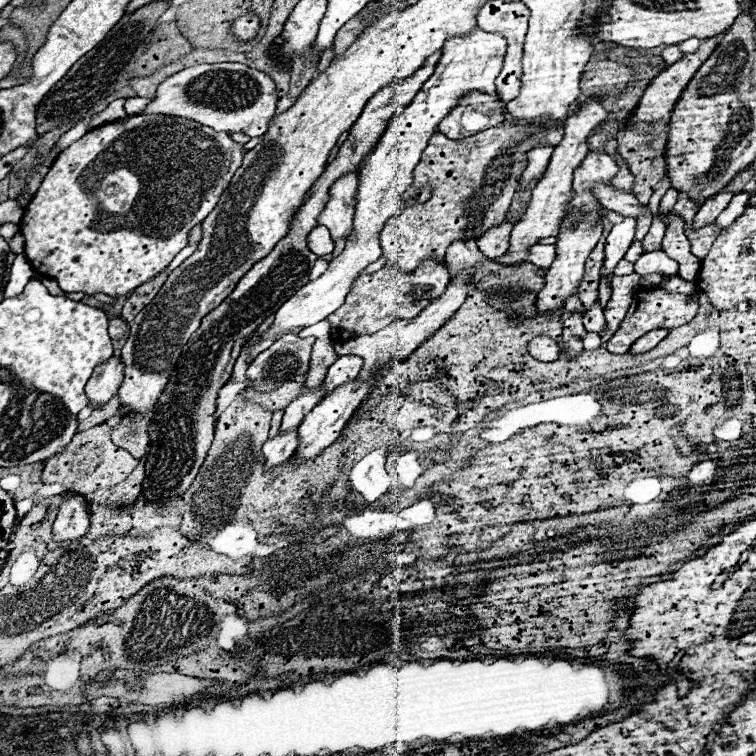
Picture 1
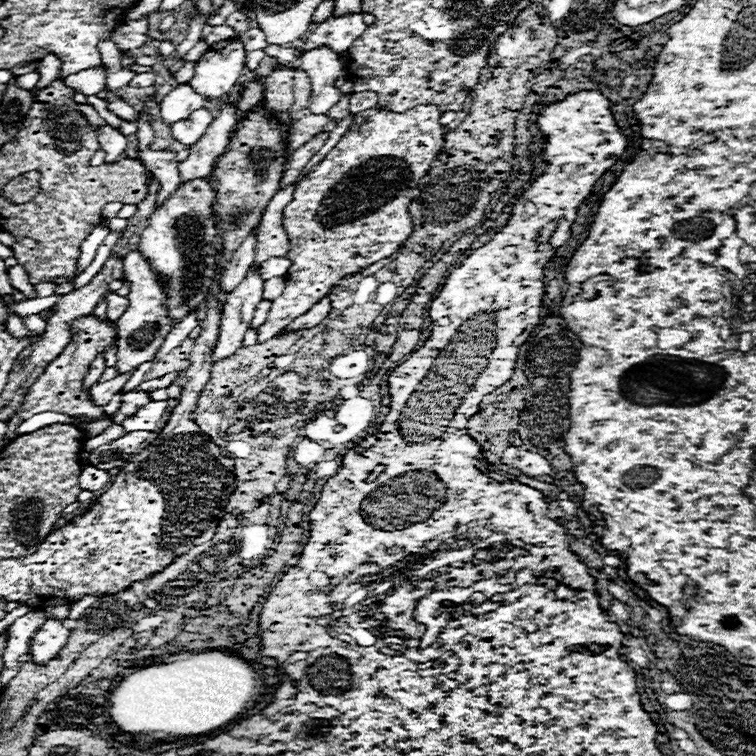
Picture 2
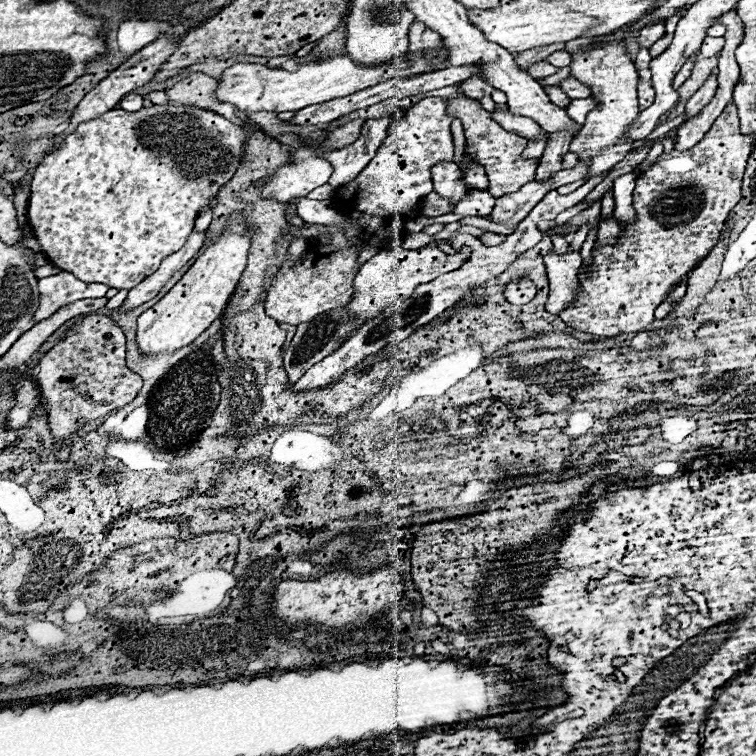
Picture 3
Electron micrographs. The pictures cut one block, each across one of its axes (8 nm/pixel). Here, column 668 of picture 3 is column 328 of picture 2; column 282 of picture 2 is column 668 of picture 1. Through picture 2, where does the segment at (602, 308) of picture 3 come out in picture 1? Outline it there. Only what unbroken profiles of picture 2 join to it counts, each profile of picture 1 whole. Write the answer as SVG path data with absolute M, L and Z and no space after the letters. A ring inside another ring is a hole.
M640 286L634 294L634 302L626 314L626 318L622 320L618 332L606 342L606 350L612 352L612 354L624 354L630 350L630 346L640 338L644 336L646 332L650 330L656 330L656 328L678 328L678 326L684 326L686 322L690 322L696 312L698 312L698 298L700 298L700 292L692 292L692 294L670 294L666 292L664 288L660 286Z

